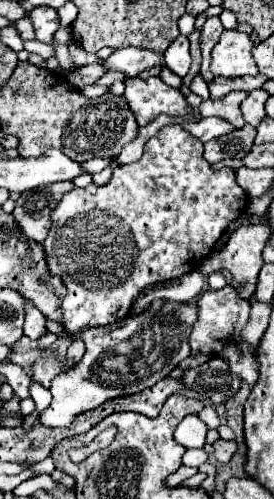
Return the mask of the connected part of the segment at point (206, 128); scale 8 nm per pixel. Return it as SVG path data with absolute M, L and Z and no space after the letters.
M203 118L201 122L195 122L195 124L183 124L195 138L199 138L201 142L207 142L207 140L213 140L213 138L219 138L219 136L225 136L229 132L235 132L237 128L231 126L227 120L223 118Z

